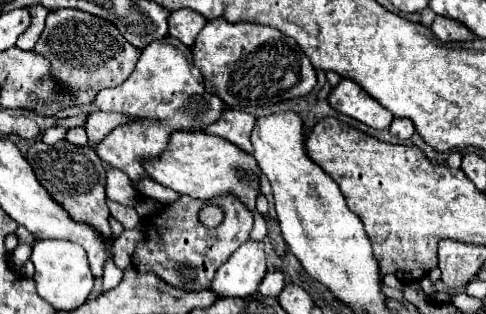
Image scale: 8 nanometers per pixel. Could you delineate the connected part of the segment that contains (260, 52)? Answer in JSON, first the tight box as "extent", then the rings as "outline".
{"extent":[192,20,316,116],"outline":[[[210,20],[198,34],[192,54],[194,54],[194,64],[202,70],[204,88],[210,94],[220,96],[228,108],[246,110],[254,116],[270,114],[270,110],[278,108],[278,102],[304,96],[316,86],[316,72],[304,50],[294,40],[280,34],[276,28],[262,26],[256,22],[228,24],[226,20]]]}

